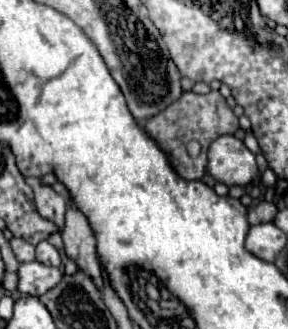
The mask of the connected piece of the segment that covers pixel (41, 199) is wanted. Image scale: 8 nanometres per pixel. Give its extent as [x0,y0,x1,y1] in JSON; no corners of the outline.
[27,178,67,228]

